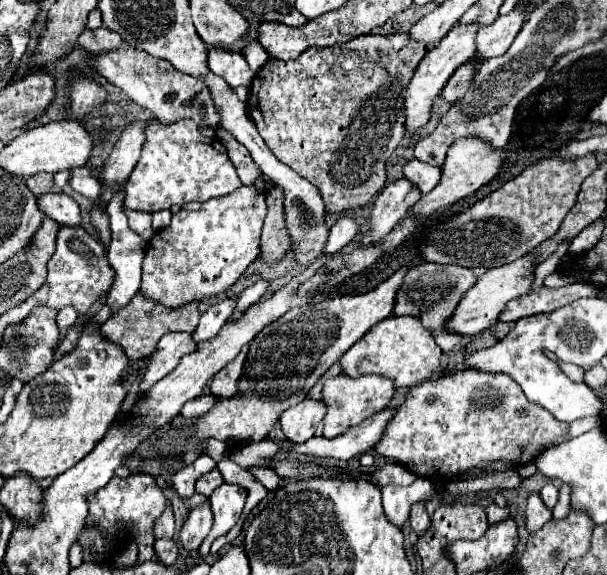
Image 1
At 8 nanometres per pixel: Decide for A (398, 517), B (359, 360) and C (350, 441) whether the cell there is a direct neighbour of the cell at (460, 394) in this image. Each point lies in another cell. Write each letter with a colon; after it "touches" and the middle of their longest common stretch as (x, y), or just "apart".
A: touches (427, 479)
B: touches (421, 382)
C: touches (384, 428)

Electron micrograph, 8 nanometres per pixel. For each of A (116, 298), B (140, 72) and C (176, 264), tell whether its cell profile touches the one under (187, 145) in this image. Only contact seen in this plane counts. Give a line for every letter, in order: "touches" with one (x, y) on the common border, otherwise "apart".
A: touches (124, 197)
B: touches (177, 120)
C: touches (212, 197)

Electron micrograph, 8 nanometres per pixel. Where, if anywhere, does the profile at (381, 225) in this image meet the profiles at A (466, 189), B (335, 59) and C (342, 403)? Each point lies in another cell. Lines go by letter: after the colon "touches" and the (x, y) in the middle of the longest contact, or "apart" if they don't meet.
A: touches (413, 205)
B: touches (380, 191)
C: apart

